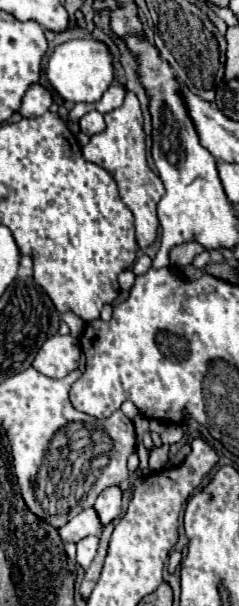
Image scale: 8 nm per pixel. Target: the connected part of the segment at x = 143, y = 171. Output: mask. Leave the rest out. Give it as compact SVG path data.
M126 92L124 104L118 110L112 110L104 114L106 130L100 134L94 134L90 142L82 148L84 158L102 166L108 170L118 184L120 196L124 204L134 214L134 226L136 226L136 242L142 250L146 250L158 234L158 218L156 218L156 204L164 196L164 184L158 174L154 174L146 160L146 144L144 144L144 118L140 110L140 102L132 92Z

